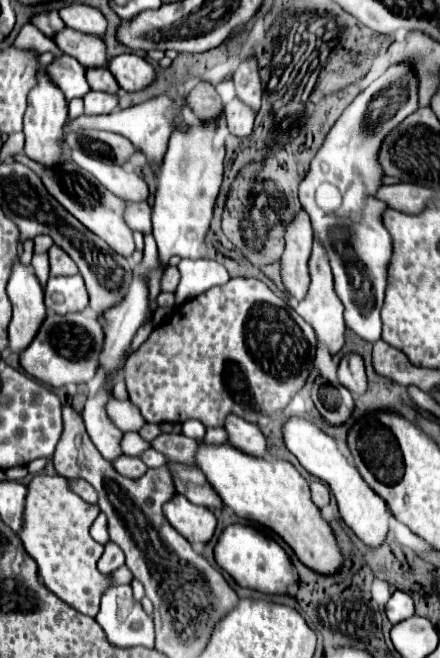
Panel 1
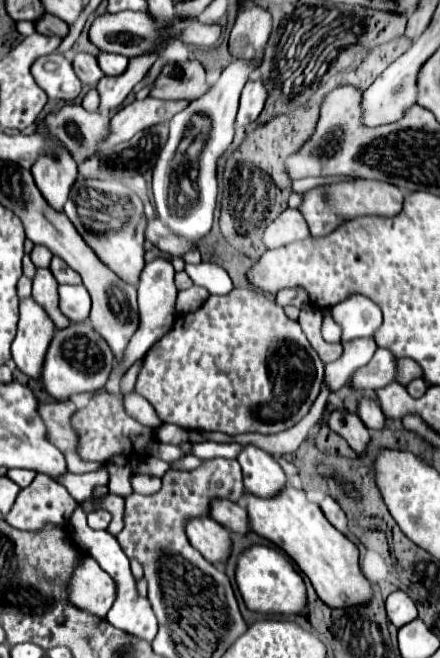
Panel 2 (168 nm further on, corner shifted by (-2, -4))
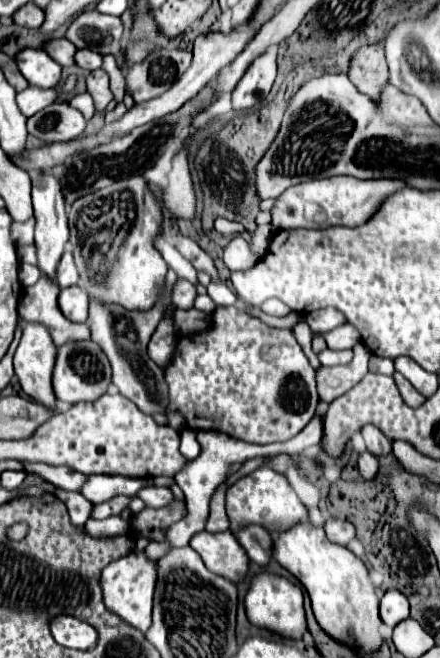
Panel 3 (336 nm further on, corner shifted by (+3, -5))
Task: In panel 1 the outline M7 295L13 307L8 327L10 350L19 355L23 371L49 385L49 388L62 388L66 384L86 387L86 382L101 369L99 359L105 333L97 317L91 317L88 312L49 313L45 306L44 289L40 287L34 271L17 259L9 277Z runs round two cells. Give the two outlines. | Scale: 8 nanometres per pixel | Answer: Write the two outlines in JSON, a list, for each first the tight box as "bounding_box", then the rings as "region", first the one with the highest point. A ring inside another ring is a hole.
[{"bounding_box":[7,259,47,355],"region":[[[16,259],[7,285],[7,295],[13,307],[8,327],[10,350],[20,355],[36,337],[47,317],[45,293],[31,267]]]},{"bounding_box":[19,312,104,388],"region":[[[75,312],[65,315],[47,313],[40,328],[28,347],[19,355],[23,371],[49,388],[62,388],[66,384],[79,384],[86,387],[88,380],[101,369],[99,364],[101,347],[104,346],[103,324],[88,312]]]}]

